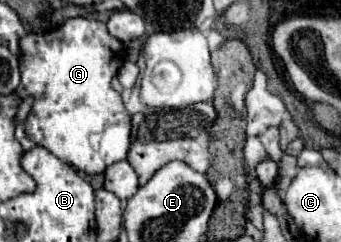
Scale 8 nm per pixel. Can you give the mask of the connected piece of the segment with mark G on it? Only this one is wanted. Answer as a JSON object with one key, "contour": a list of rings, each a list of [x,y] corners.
{"contour":[[[72,18],[66,20],[58,30],[46,32],[46,36],[28,34],[20,40],[20,48],[24,52],[20,62],[22,82],[16,92],[20,98],[34,96],[26,134],[38,146],[44,146],[54,156],[58,156],[64,164],[70,164],[84,174],[102,174],[110,164],[124,160],[130,148],[130,114],[124,108],[122,96],[110,86],[110,80],[124,62],[124,48],[108,34],[106,24],[98,20]]]}

